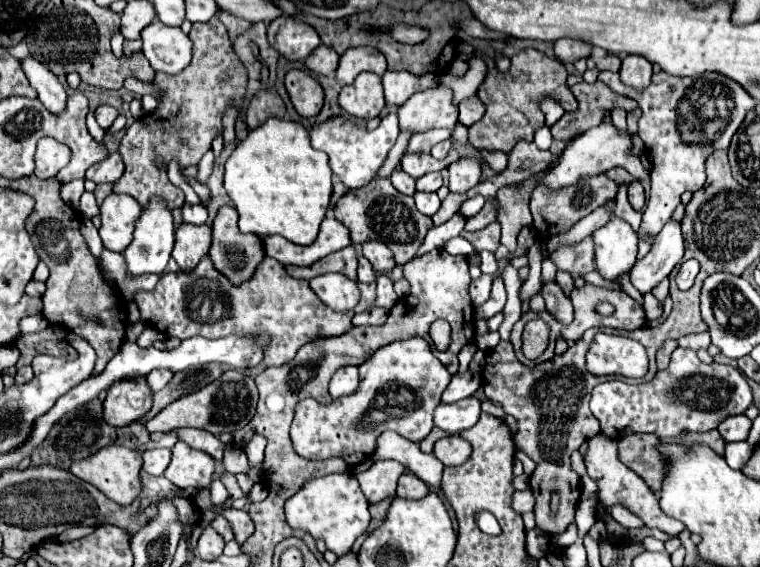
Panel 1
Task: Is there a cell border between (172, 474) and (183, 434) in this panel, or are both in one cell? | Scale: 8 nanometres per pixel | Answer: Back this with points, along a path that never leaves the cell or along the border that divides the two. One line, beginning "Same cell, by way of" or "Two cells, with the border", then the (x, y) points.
Two cells, with the border (179, 441), (185, 442), (190, 448), (207, 452), (219, 465)

